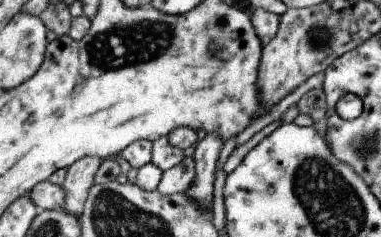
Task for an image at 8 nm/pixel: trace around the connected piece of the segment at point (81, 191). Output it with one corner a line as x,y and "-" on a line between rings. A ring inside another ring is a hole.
96,155
82,158
69,169
69,176
63,188
67,191
66,207
71,214
81,217
91,187
96,184
95,177
103,164
103,159

